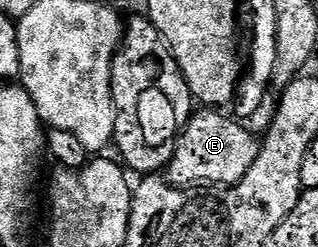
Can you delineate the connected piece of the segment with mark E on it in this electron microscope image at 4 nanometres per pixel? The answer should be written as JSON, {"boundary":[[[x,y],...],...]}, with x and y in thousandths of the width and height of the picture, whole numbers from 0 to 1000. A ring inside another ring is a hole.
{"boundary":[[[619,445],[594,486],[594,506],[566,522],[553,555],[544,640],[525,676],[525,725],[557,753],[730,753],[745,745],[789,688],[808,636],[811,555],[780,534],[767,498],[742,482],[704,486],[667,470],[667,449]],[[619,741],[619,745],[607,745]]]}

